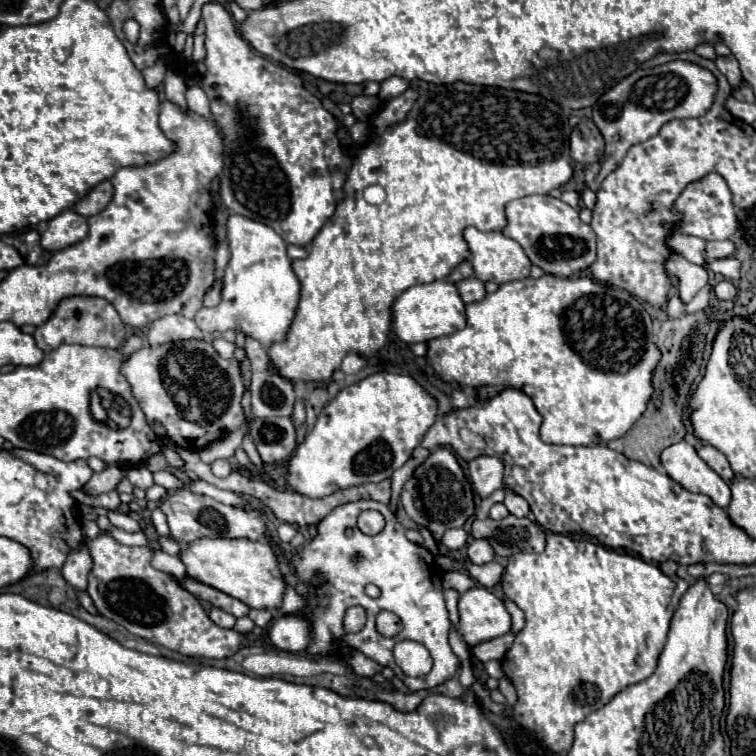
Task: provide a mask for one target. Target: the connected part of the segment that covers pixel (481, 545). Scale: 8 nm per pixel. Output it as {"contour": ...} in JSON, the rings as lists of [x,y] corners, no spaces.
{"contour":[[[471,540],[469,548],[467,548],[467,556],[473,564],[481,566],[481,564],[487,564],[493,560],[493,548],[489,546],[487,540]]]}

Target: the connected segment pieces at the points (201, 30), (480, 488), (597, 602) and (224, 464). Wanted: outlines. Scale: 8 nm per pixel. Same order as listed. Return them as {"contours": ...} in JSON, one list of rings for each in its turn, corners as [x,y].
{"contours":[[[[200,20],[193,35],[193,61],[203,61],[206,56],[205,41],[205,24]]],[[[479,456],[469,462],[469,478],[481,498],[491,496],[503,484],[503,464],[493,456]]],[[[549,532],[547,536],[547,546],[541,554],[533,554],[533,552],[519,552],[515,556],[509,558],[509,564],[505,568],[505,574],[501,578],[503,584],[503,592],[509,600],[513,600],[523,612],[525,612],[525,628],[517,634],[515,644],[511,646],[511,650],[505,654],[505,658],[501,660],[503,672],[505,676],[513,682],[515,690],[517,690],[517,704],[513,706],[513,718],[527,730],[539,734],[539,738],[553,750],[553,752],[567,752],[573,744],[573,728],[575,724],[583,722],[591,712],[599,710],[601,706],[605,706],[615,694],[619,694],[623,688],[637,684],[645,678],[649,678],[657,666],[657,658],[665,646],[665,638],[669,632],[669,622],[673,618],[673,612],[679,604],[679,596],[681,592],[677,590],[677,582],[673,582],[669,576],[665,576],[657,564],[645,562],[637,556],[631,554],[621,554],[615,550],[609,550],[601,544],[593,544],[591,540],[575,540],[571,536],[565,534],[553,534]]],[[[215,460],[215,462],[211,464],[211,470],[213,470],[213,474],[215,474],[217,478],[227,478],[227,476],[231,474],[233,466],[231,466],[229,460]]]]}

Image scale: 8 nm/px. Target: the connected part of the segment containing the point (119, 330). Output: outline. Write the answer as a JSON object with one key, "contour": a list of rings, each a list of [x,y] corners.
{"contour":[[[71,296],[61,300],[55,314],[35,330],[37,346],[43,352],[51,352],[61,344],[83,344],[83,346],[103,346],[103,348],[119,348],[127,336],[125,324],[121,322],[117,310],[105,298],[91,296]]]}

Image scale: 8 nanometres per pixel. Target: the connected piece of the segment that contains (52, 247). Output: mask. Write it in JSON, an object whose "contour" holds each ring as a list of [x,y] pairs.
{"contour":[[[65,210],[49,222],[49,228],[41,234],[41,244],[49,252],[57,252],[57,250],[63,250],[63,248],[83,240],[87,236],[87,232],[89,232],[87,218],[83,218],[71,210]]]}

